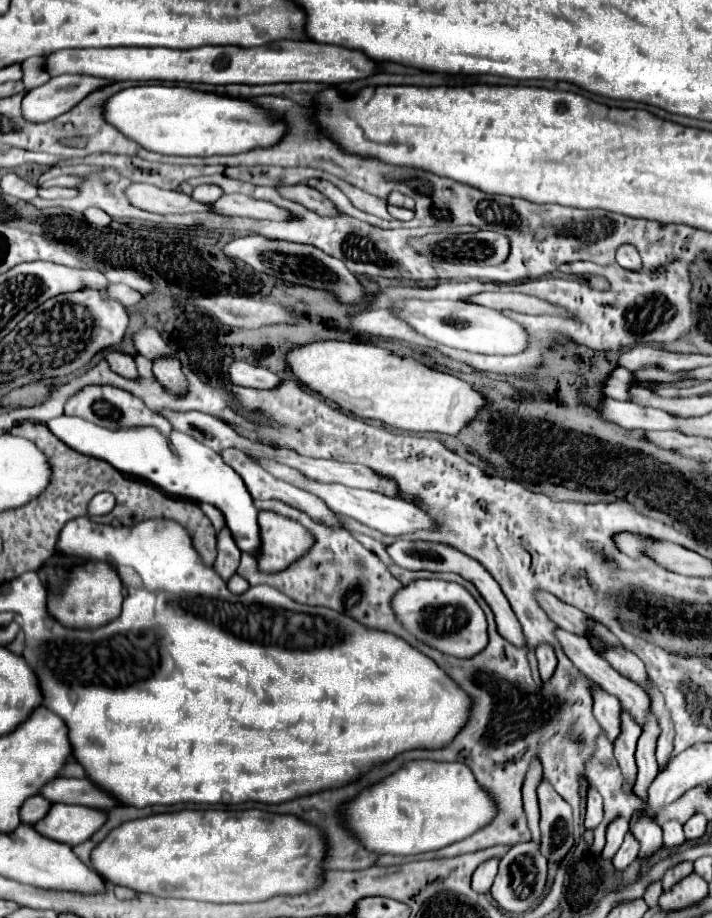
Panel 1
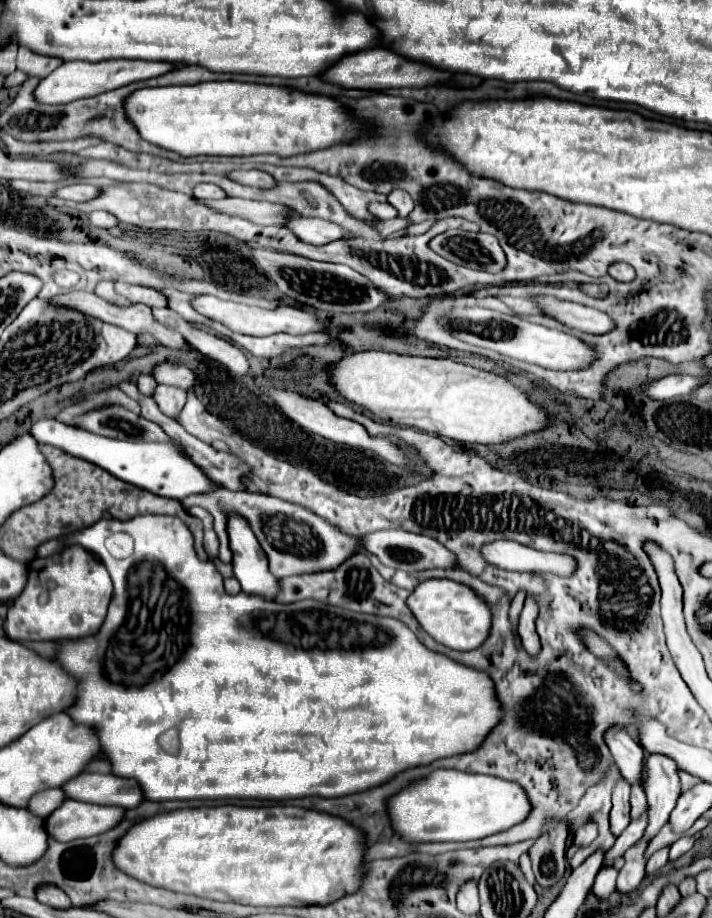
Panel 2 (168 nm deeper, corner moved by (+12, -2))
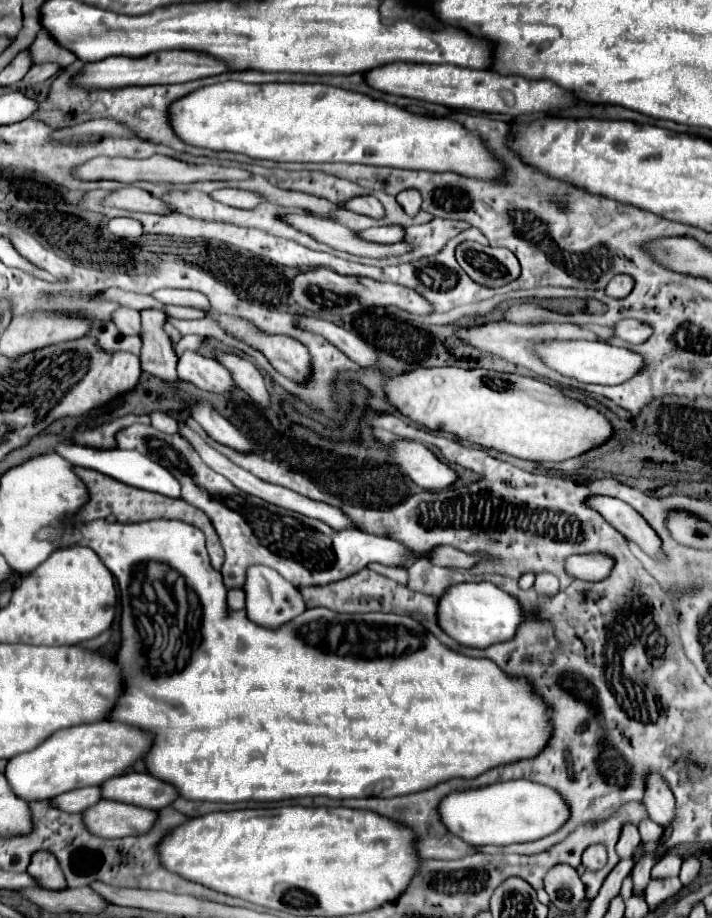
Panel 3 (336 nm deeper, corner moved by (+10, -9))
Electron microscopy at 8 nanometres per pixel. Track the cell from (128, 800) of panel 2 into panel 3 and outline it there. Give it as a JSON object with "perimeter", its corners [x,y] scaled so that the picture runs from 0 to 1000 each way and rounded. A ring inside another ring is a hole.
{"perimeter":[[[194,840],[154,849],[140,857],[146,857],[146,870],[163,870],[219,883],[236,879],[250,870],[250,859],[242,853]]]}

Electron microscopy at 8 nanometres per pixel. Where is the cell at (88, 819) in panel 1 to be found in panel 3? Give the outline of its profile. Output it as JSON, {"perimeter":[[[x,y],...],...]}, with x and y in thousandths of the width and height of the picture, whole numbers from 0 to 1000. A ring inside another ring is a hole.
{"perimeter":[[[143,870],[135,879],[118,886],[118,894],[132,910],[163,914],[180,910],[202,910],[216,901],[222,883],[205,879],[185,879],[180,875]]]}

